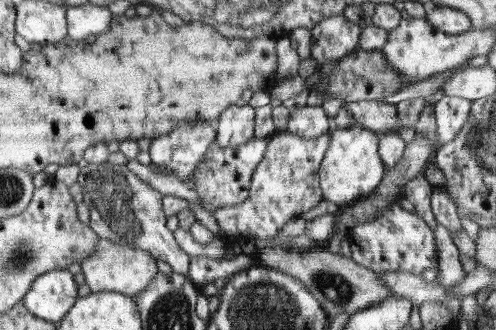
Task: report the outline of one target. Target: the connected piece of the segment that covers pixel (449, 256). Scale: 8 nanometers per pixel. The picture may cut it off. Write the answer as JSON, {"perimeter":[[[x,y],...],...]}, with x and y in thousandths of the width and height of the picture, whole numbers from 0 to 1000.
{"perimeter":[[[881,676],[873,709],[885,785],[879,858],[899,876],[915,876],[923,858],[931,858],[931,845],[940,833],[927,788],[923,788],[929,767],[915,736],[907,700],[895,682]]]}

